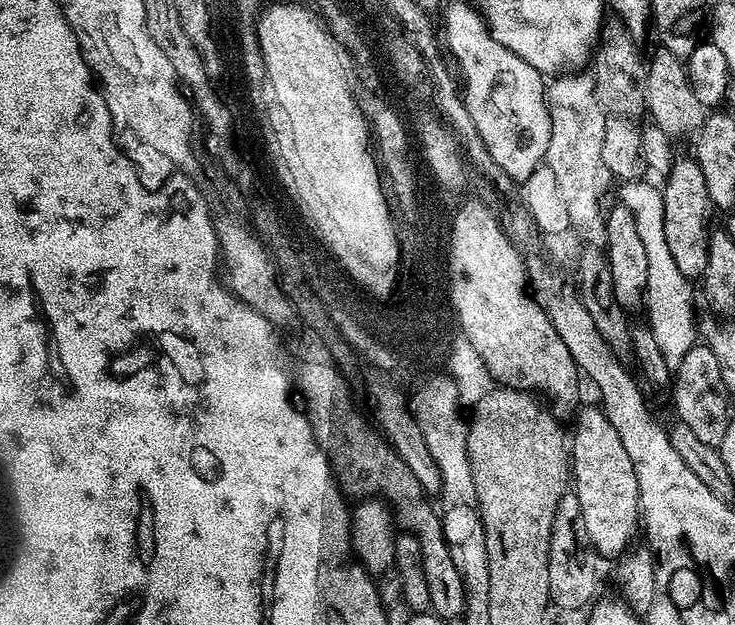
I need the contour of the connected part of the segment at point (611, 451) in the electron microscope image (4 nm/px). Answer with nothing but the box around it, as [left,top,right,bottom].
[570,407,642,558]

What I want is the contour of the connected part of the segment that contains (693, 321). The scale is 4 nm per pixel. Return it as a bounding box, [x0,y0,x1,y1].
[619,179,698,370]

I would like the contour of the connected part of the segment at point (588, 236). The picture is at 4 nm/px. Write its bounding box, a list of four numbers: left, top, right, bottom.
[546,74,614,246]

